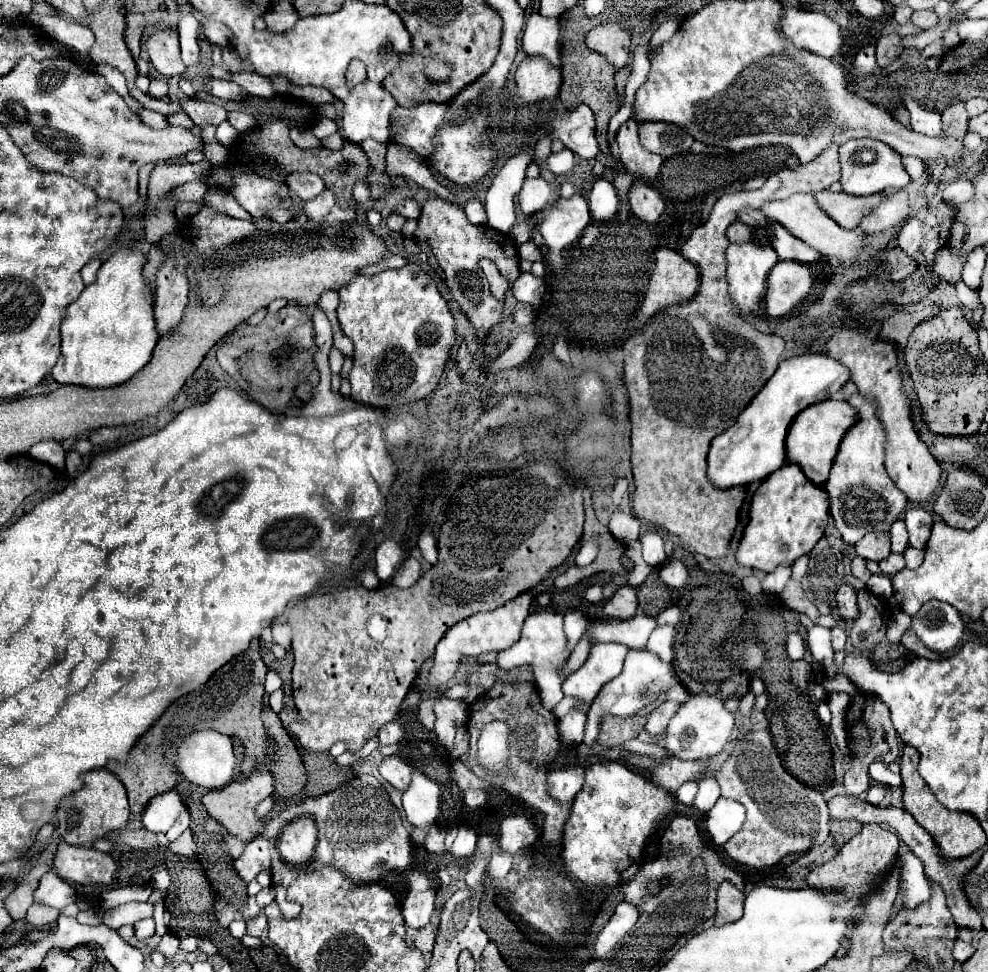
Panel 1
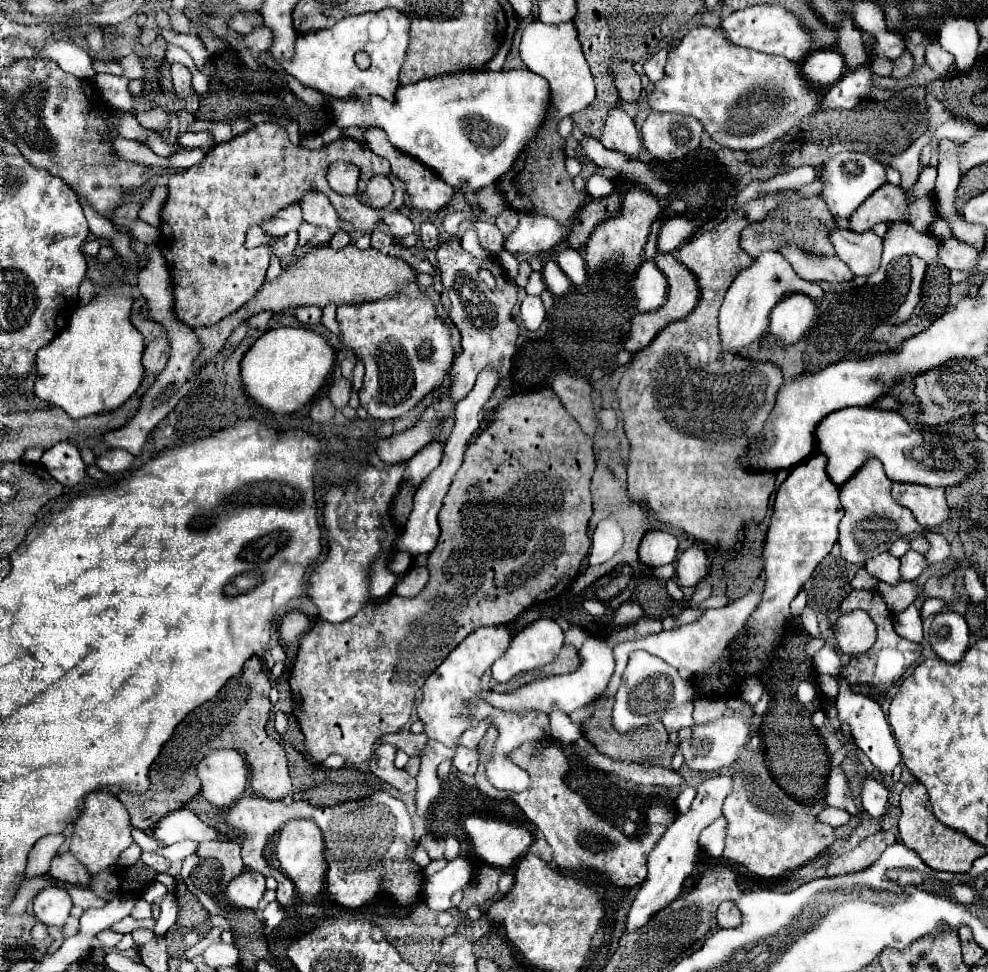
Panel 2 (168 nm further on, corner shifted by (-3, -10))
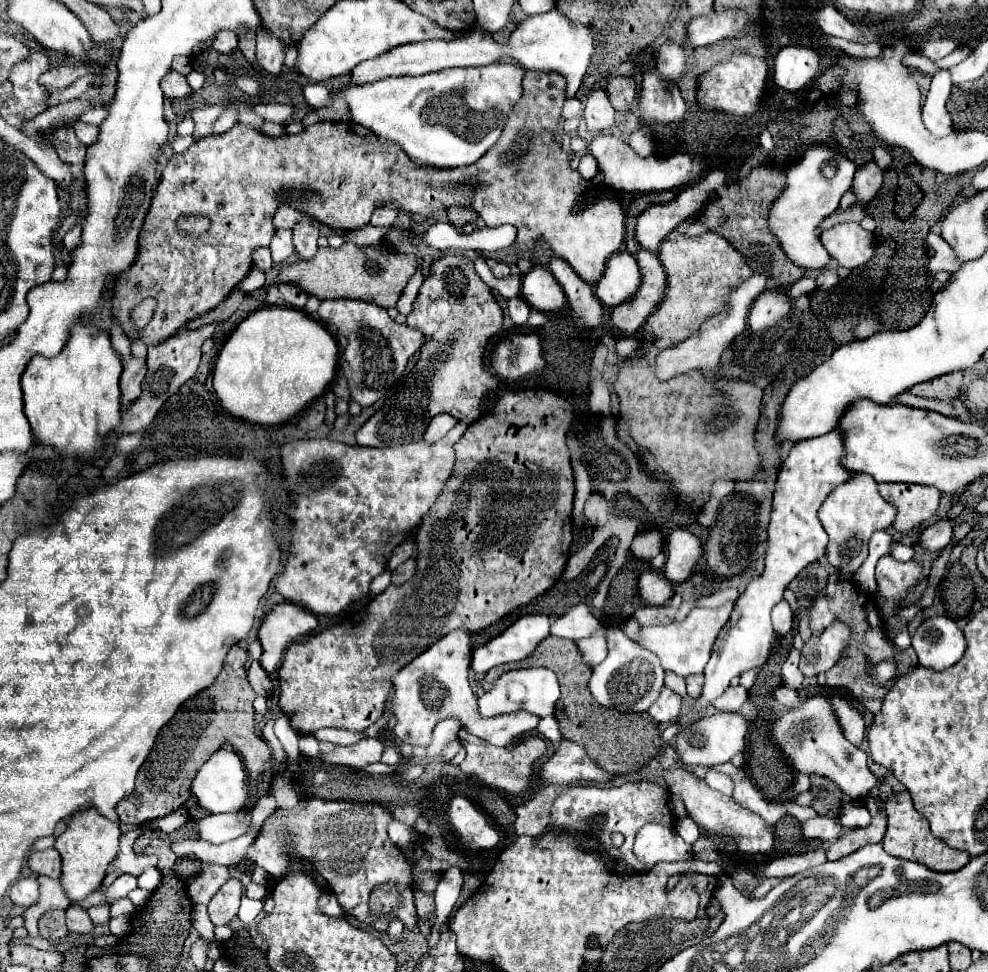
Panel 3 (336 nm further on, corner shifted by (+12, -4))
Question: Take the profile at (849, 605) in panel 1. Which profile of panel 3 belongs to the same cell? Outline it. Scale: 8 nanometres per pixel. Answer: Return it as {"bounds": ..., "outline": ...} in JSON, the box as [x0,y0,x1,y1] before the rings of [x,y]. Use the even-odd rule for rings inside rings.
{"bounds":[801,620,851,676],"outline":[[[835,620],[821,634],[811,636],[811,640],[801,650],[803,676],[817,676],[829,670],[841,658],[849,642],[851,642],[851,626],[843,620]]]}

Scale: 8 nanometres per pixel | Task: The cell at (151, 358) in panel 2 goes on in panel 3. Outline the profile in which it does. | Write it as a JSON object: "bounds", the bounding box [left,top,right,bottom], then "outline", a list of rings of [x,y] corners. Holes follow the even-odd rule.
{"bounds":[121,356,147,404],"outline":[[[129,356],[123,362],[123,374],[121,374],[121,404],[131,404],[141,394],[141,382],[147,374],[145,360],[139,360],[135,356]]]}

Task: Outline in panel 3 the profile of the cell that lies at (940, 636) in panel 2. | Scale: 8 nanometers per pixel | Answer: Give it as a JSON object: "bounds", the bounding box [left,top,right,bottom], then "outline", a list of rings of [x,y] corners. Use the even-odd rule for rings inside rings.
{"bounds":[913,616,965,670],"outline":[[[931,616],[913,634],[913,648],[919,664],[945,670],[961,660],[965,652],[965,638],[957,624],[947,616]]]}

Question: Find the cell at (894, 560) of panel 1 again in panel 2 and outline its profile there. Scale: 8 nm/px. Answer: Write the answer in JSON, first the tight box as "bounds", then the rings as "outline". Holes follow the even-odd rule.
{"bounds":[900,550,928,580],"outline":[[[908,550],[900,560],[902,560],[900,572],[902,572],[904,580],[916,580],[924,572],[924,568],[928,566],[926,556],[916,552],[916,550]]]}

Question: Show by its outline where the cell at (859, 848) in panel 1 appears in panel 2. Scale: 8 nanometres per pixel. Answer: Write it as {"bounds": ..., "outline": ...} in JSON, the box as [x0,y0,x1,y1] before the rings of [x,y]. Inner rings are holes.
{"bounds":[826,830,896,876],"outline":[[[880,830],[880,832],[864,838],[856,848],[852,848],[852,850],[840,854],[836,860],[832,860],[826,868],[826,874],[836,876],[836,874],[848,874],[848,872],[864,870],[880,858],[880,854],[886,850],[888,844],[894,844],[894,842],[896,842],[896,836],[892,832]]]}

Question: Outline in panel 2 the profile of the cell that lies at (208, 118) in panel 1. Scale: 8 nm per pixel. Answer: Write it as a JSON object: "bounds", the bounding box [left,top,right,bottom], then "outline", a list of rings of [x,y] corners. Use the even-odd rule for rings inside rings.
{"bounds":[212,122,234,142],"outline":[[[216,122],[214,128],[212,128],[212,134],[216,138],[216,142],[226,142],[230,138],[234,138],[232,134],[232,126],[228,122]]]}

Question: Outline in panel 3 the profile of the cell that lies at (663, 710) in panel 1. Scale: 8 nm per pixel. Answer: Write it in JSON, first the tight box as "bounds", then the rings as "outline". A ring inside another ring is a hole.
{"bounds":[649,688,681,722],"outline":[[[663,688],[661,696],[649,708],[649,714],[655,722],[671,722],[681,712],[681,696],[677,696],[671,688]]]}

